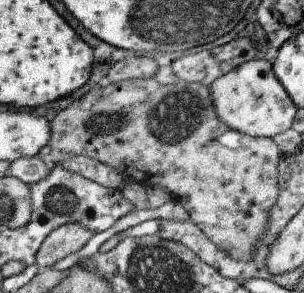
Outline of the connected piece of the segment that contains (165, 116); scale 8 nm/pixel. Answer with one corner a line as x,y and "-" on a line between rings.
156,78
152,79
132,79
119,83
112,83
106,87
94,87
90,92
80,100
72,103
72,106
59,113
50,121
52,128
52,136
49,144
42,148
40,157
52,169
55,164
68,156
82,155
98,162
114,167
120,174
126,178
130,177
138,183
142,183
147,187
152,185
162,185
173,192
175,202
184,207
188,212
189,218
192,219
215,244
216,249
226,252
232,259
248,263
255,258
259,241
265,234
269,225
269,216
272,213
273,206
277,204
277,198
280,196
280,147
274,142
273,138
268,137
251,137
241,132
228,131
225,124
217,117
212,102
212,92
208,87
200,83
189,83
180,79
177,83
171,85
159,84

